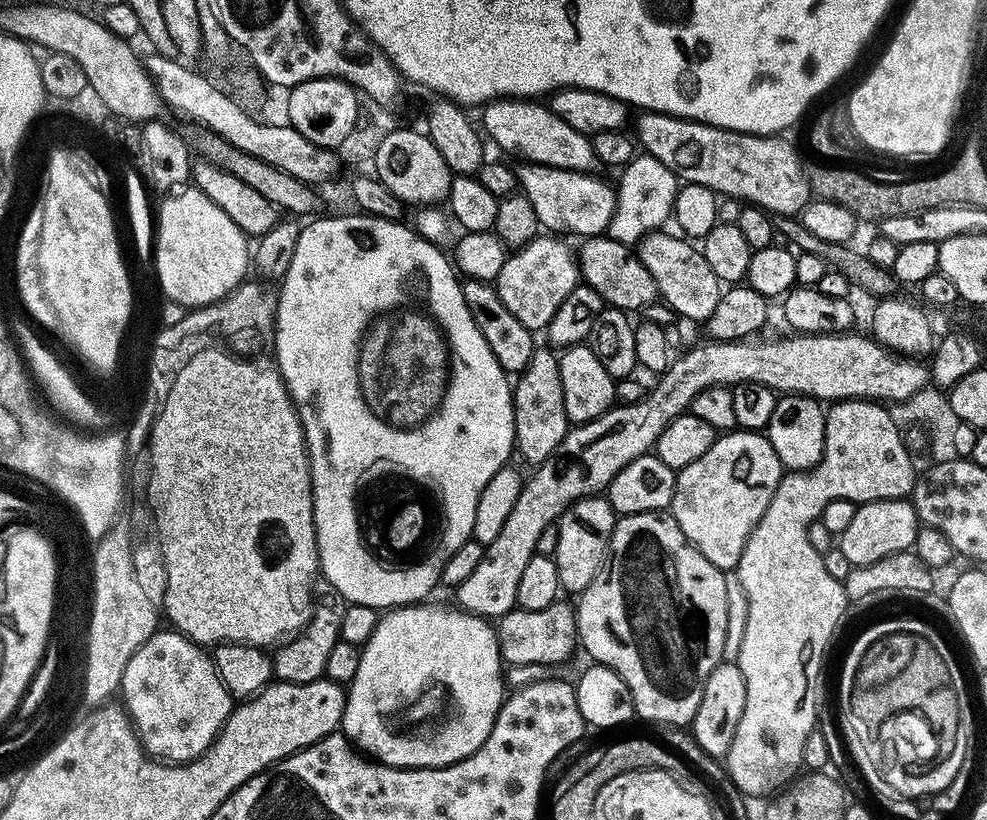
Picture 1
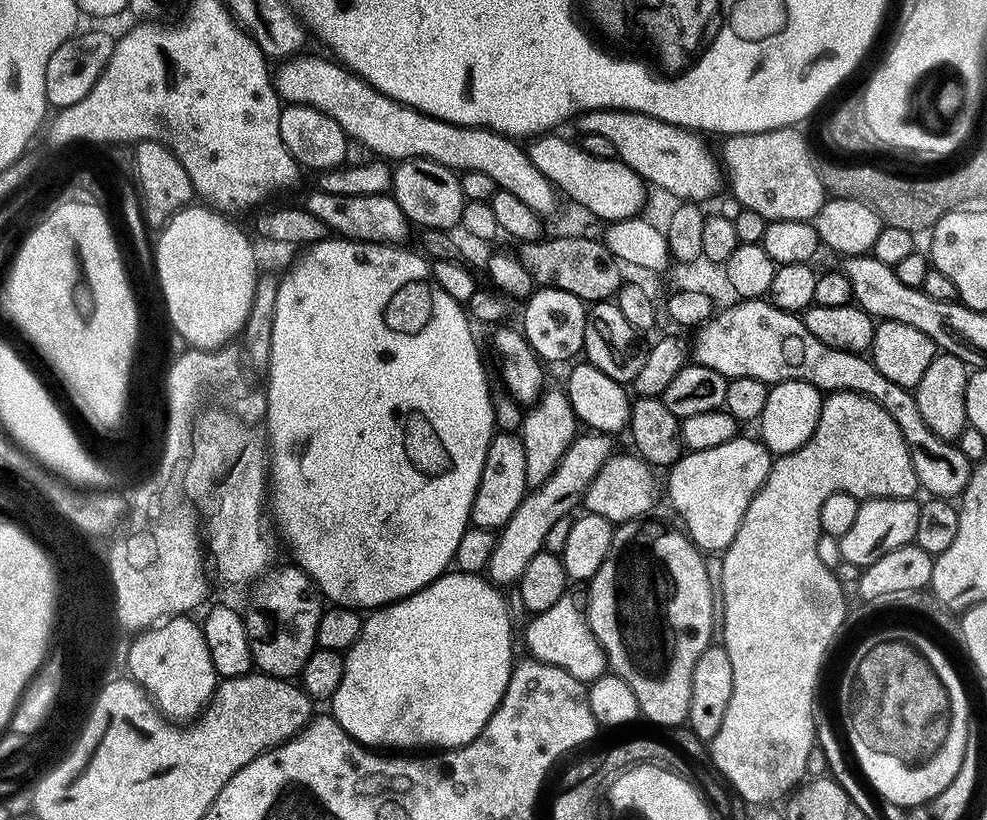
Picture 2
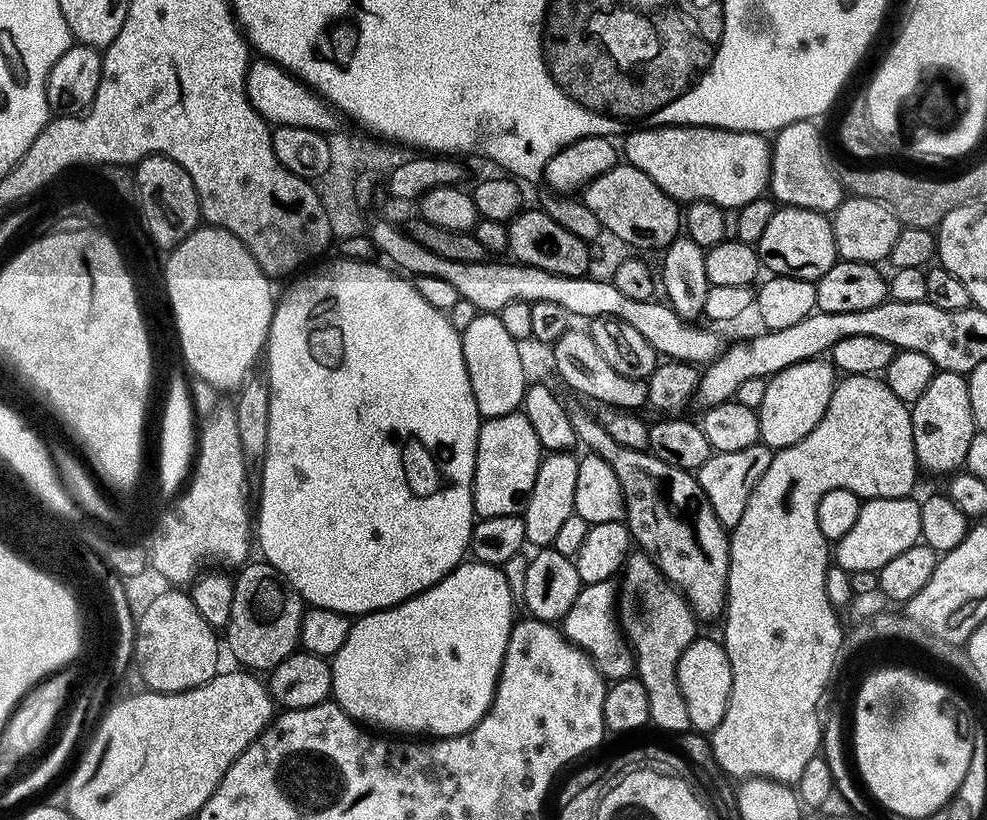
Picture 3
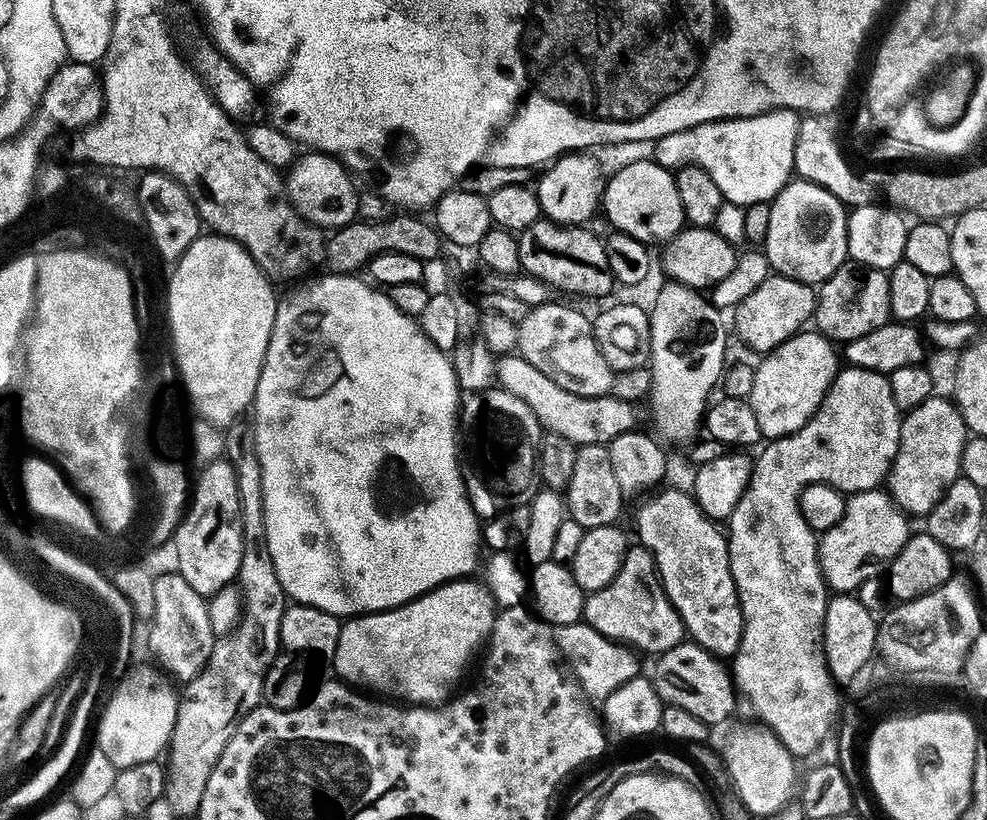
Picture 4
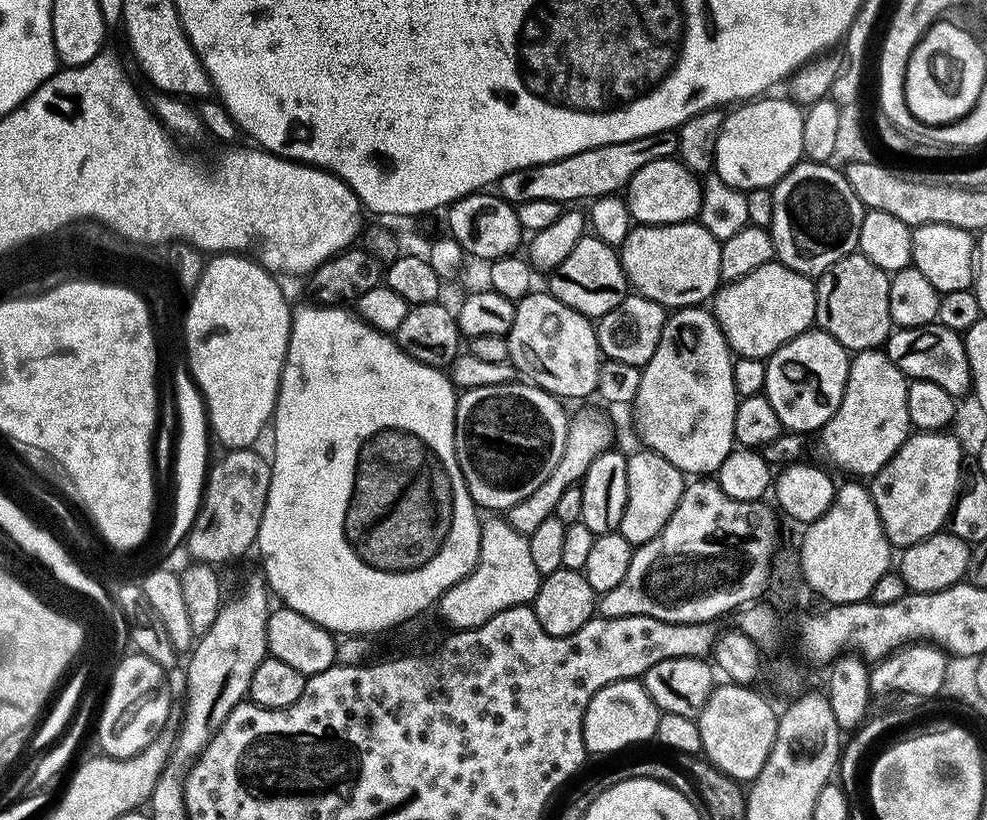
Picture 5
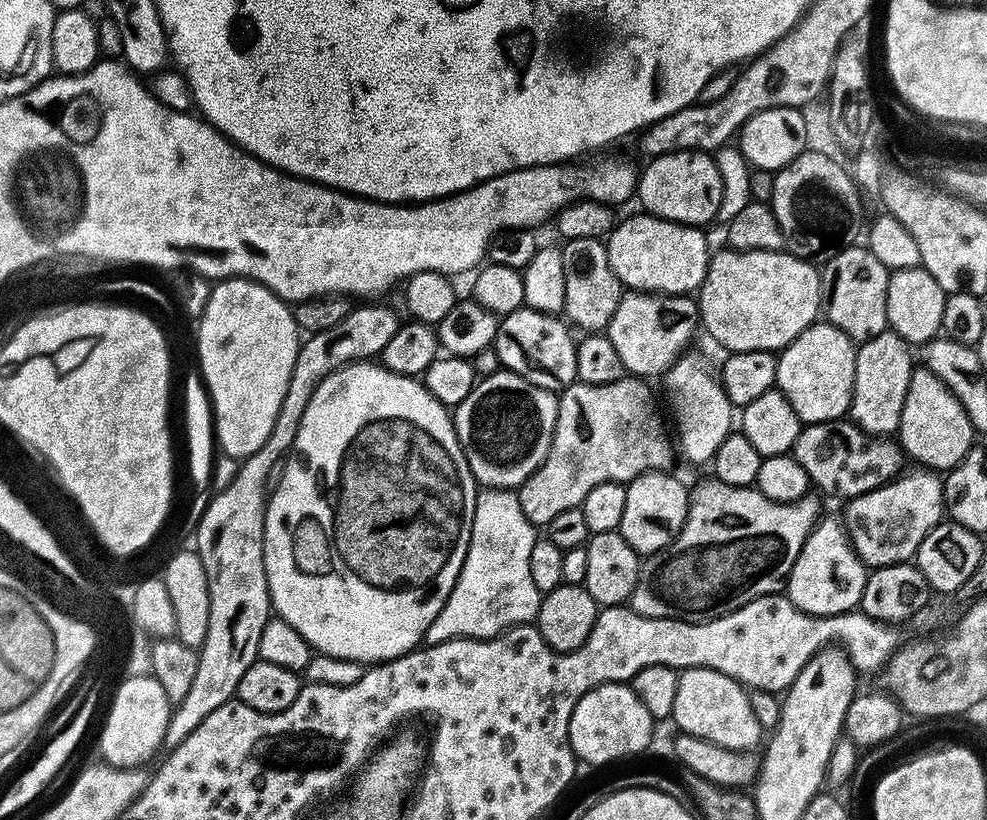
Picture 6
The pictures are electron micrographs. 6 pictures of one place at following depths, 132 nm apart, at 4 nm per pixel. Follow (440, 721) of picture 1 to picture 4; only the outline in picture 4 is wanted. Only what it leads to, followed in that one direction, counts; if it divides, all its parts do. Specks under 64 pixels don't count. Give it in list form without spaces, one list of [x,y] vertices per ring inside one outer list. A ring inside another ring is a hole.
[[[476,578],[451,580],[449,584],[435,588],[400,608],[345,619],[340,626],[338,650],[334,650],[330,668],[345,684],[357,689],[384,698],[395,698],[412,706],[439,706],[457,691],[456,683],[463,678],[472,655],[481,651],[491,634],[497,611],[498,605],[487,583],[480,581],[479,584]]]

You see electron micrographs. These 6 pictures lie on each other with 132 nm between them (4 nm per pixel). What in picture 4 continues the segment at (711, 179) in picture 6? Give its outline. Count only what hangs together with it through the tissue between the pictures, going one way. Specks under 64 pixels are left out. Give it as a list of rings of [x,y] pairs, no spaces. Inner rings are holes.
[[[655,159],[632,160],[607,177],[602,201],[603,215],[608,215],[611,226],[630,238],[649,246],[663,246],[686,226],[676,177]]]

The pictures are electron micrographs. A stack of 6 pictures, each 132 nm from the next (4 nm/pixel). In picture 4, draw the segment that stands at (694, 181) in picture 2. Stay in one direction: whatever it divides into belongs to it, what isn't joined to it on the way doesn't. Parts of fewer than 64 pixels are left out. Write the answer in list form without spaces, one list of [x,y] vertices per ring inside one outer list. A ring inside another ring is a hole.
[[[778,108],[775,112],[763,112],[760,116],[740,116],[737,120],[711,120],[695,124],[681,132],[666,134],[655,141],[654,159],[669,170],[696,165],[714,180],[723,199],[730,203],[747,206],[770,202],[794,176],[794,150],[800,133],[801,117],[790,108]]]

